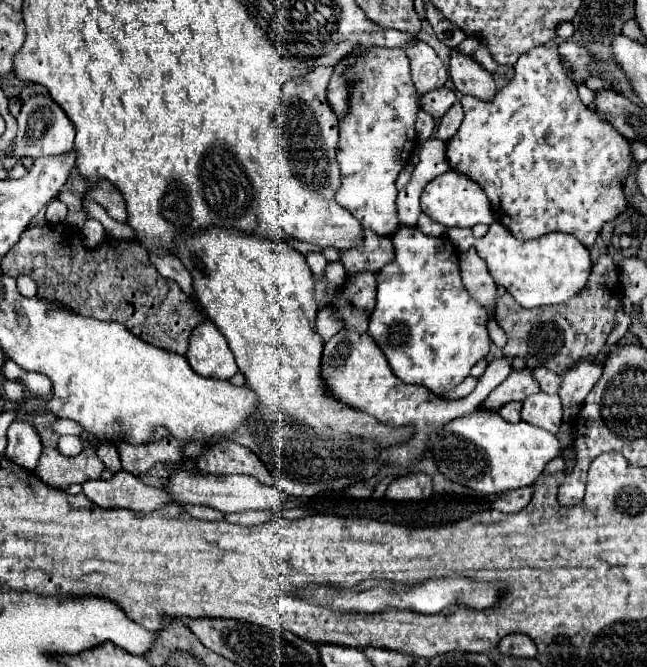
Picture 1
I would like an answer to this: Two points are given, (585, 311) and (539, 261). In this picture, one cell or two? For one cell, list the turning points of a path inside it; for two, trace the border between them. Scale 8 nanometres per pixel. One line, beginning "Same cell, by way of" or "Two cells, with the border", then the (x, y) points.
Two cells, with the border (508, 293), (514, 297), (514, 300), (520, 306), (527, 309), (569, 302)

